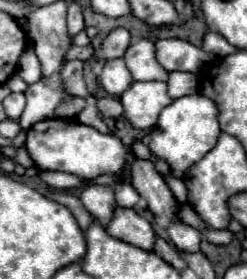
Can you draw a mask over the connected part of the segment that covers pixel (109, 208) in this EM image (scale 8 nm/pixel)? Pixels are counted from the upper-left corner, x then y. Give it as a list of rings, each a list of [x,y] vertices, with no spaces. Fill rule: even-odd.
[[[88,184],[82,194],[80,200],[84,204],[84,208],[102,224],[106,226],[112,218],[112,212],[116,210],[116,200],[114,200],[114,190],[112,186],[98,186],[98,184]]]

